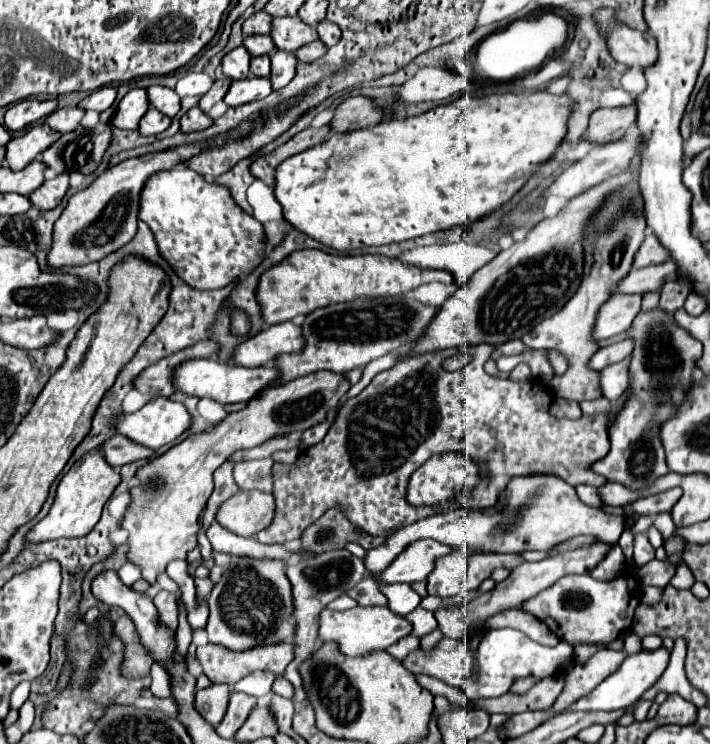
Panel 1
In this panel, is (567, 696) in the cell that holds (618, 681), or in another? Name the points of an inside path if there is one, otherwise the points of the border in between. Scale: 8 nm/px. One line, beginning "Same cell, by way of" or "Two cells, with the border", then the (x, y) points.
Two cells, with the border (564, 713), (574, 701), (592, 692), (607, 676), (616, 672), (629, 656), (641, 653), (642, 649)

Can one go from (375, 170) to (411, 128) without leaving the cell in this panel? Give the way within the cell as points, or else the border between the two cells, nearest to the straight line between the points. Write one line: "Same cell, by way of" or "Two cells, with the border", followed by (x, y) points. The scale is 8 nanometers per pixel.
Same cell, by way of (388, 149)

